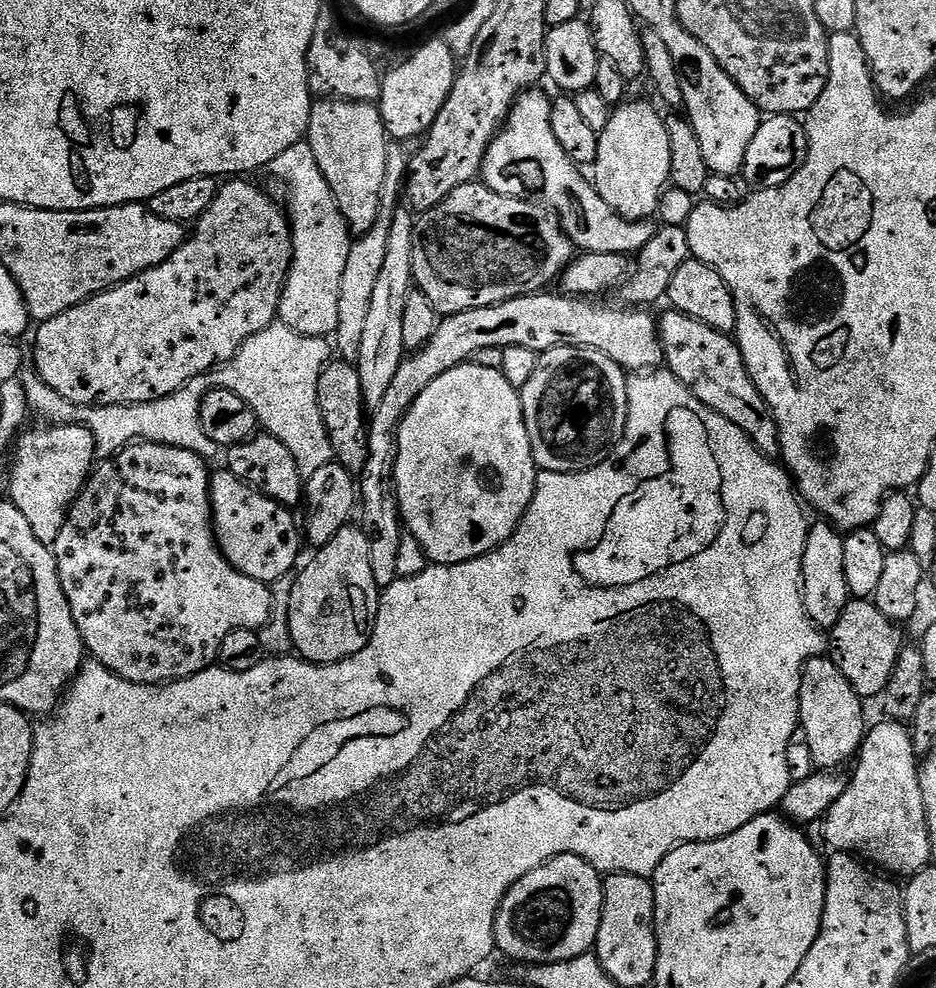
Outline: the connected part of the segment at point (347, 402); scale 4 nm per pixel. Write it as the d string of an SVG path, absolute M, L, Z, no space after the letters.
M332 362L324 369L318 382L318 406L322 410L322 422L328 431L335 463L348 472L360 473L362 466L366 466L368 453L368 420L362 398L362 381L351 363Z

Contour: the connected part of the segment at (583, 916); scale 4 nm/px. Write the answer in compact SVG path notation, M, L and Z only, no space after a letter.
M562 854L530 870L510 886L496 911L494 938L499 955L509 956L516 964L557 964L570 958L589 955L596 947L598 926L602 922L604 880L602 873L590 862L574 854Z

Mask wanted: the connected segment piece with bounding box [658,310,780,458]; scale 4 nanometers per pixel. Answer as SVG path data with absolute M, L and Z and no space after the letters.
M675 310L667 311L659 313L658 316L660 341L667 371L671 372L674 378L678 378L678 382L682 382L682 386L686 386L690 390L690 394L694 394L694 398L698 398L698 402L710 406L710 410L714 410L718 414L722 414L722 418L734 422L734 426L738 426L738 430L742 430L742 434L746 434L750 438L752 445L763 456L779 457L778 422L774 422L774 414L770 410L770 406L766 406L762 394L758 394L758 386L754 386L754 382L746 370L742 350L736 345L735 339L729 333L719 332L706 326L706 322L698 322L698 318L690 318L690 314L682 314Z

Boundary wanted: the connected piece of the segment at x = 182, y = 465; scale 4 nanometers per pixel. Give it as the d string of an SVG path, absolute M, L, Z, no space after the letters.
M143 442L129 444L115 456L101 459L80 492L80 497L73 502L66 522L62 526L62 534L58 534L54 545L58 578L62 582L66 602L70 602L70 614L74 614L74 622L82 634L87 655L102 666L106 666L106 670L110 670L115 676L121 676L135 684L169 684L172 680L185 680L202 670L211 668L217 663L220 655L222 638L226 638L230 630L243 628L259 630L270 618L271 587L254 578L246 578L246 574L234 570L234 566L230 566L230 562L216 545L216 533L212 530L210 468L204 464L207 464L205 457L199 456L197 452L165 444Z

